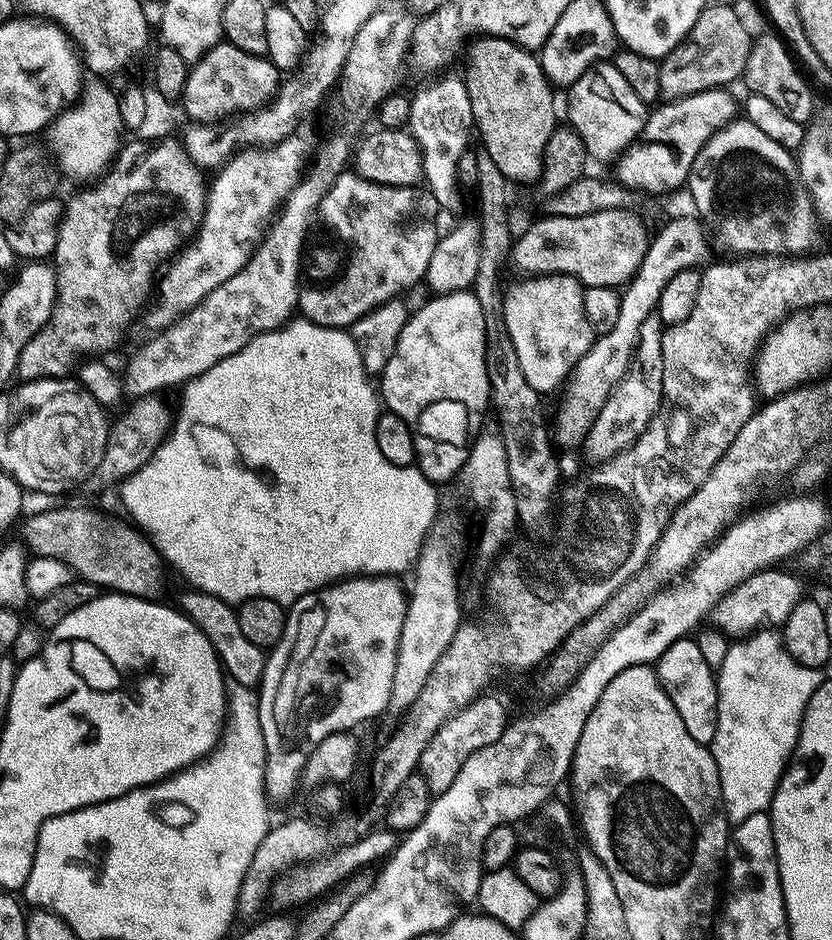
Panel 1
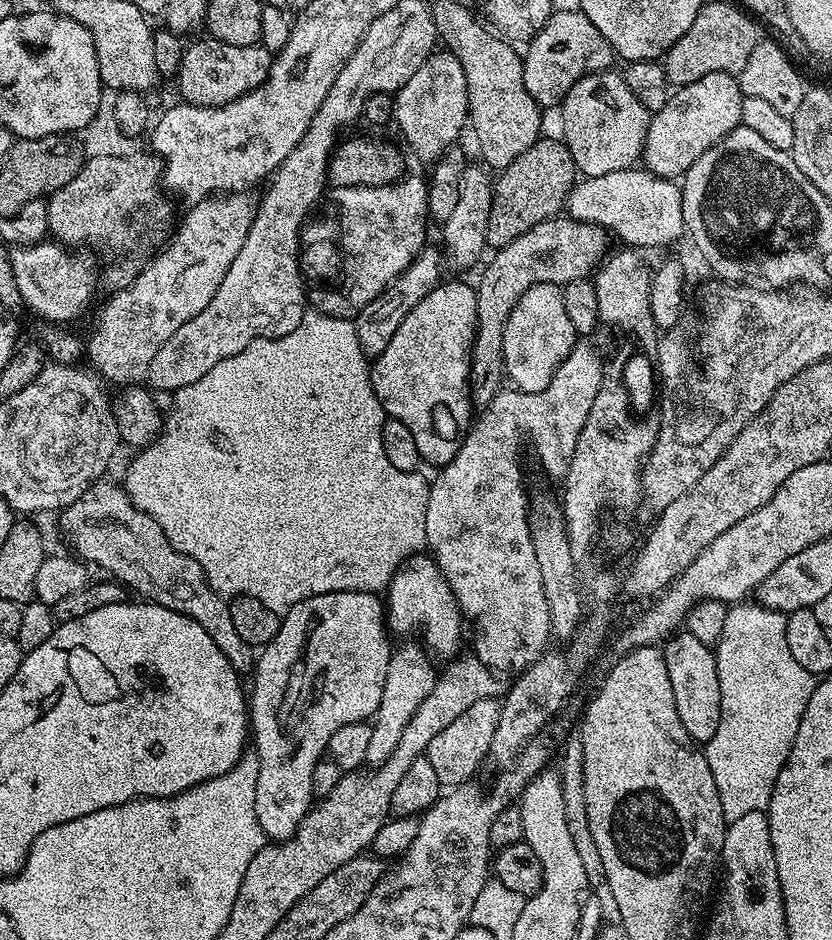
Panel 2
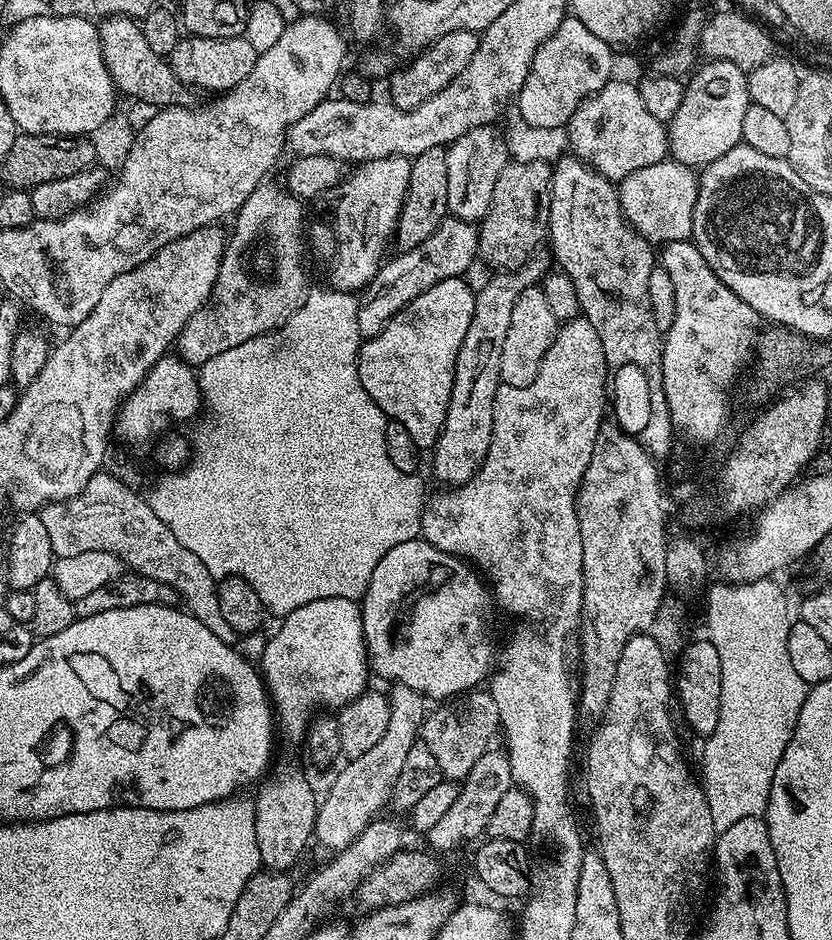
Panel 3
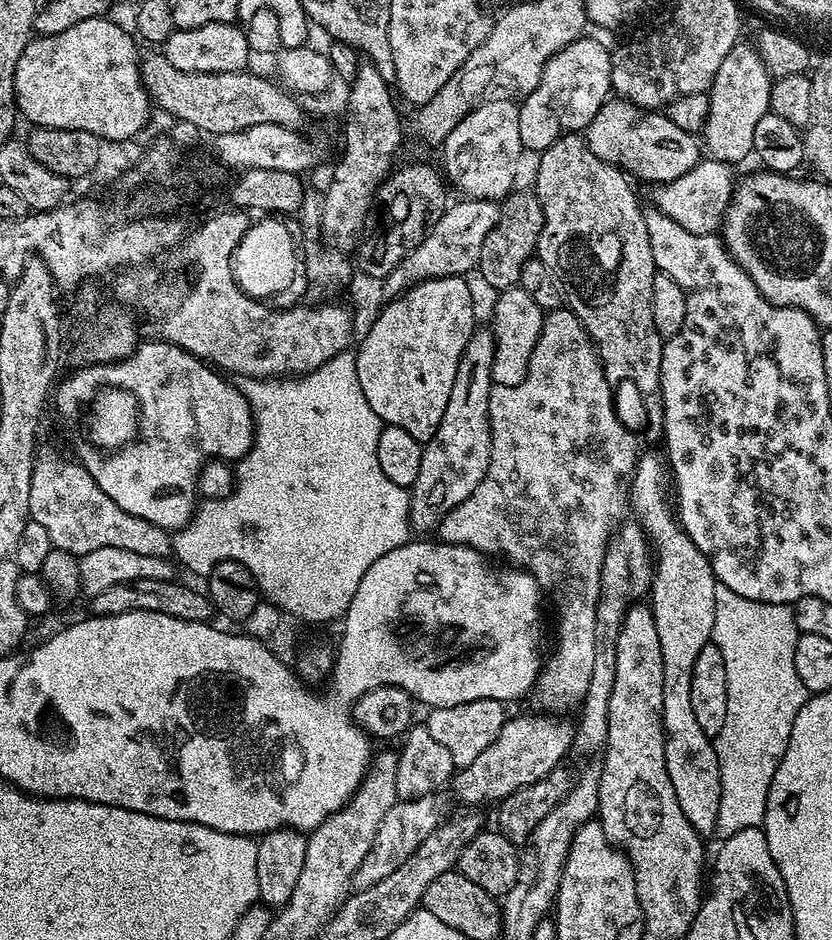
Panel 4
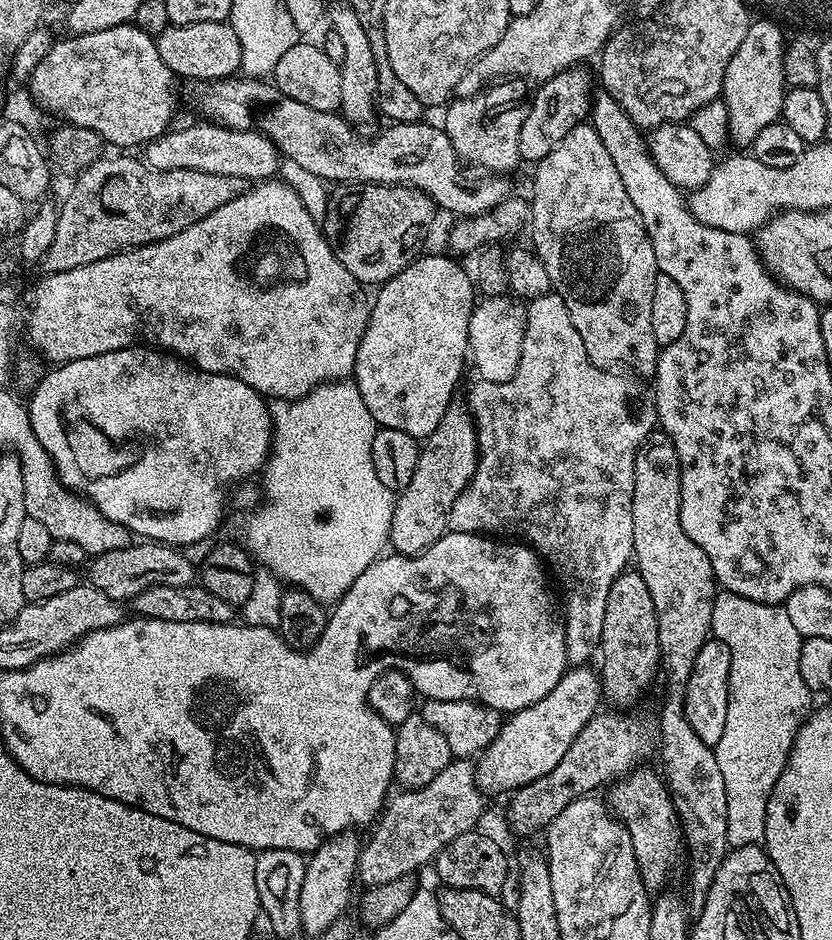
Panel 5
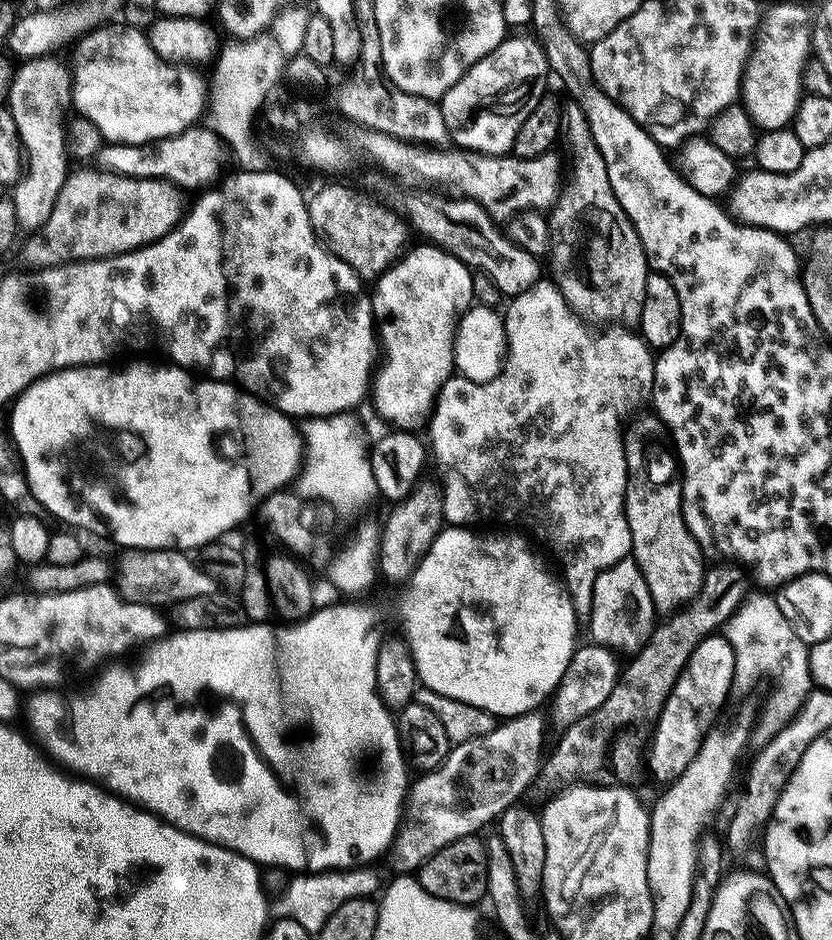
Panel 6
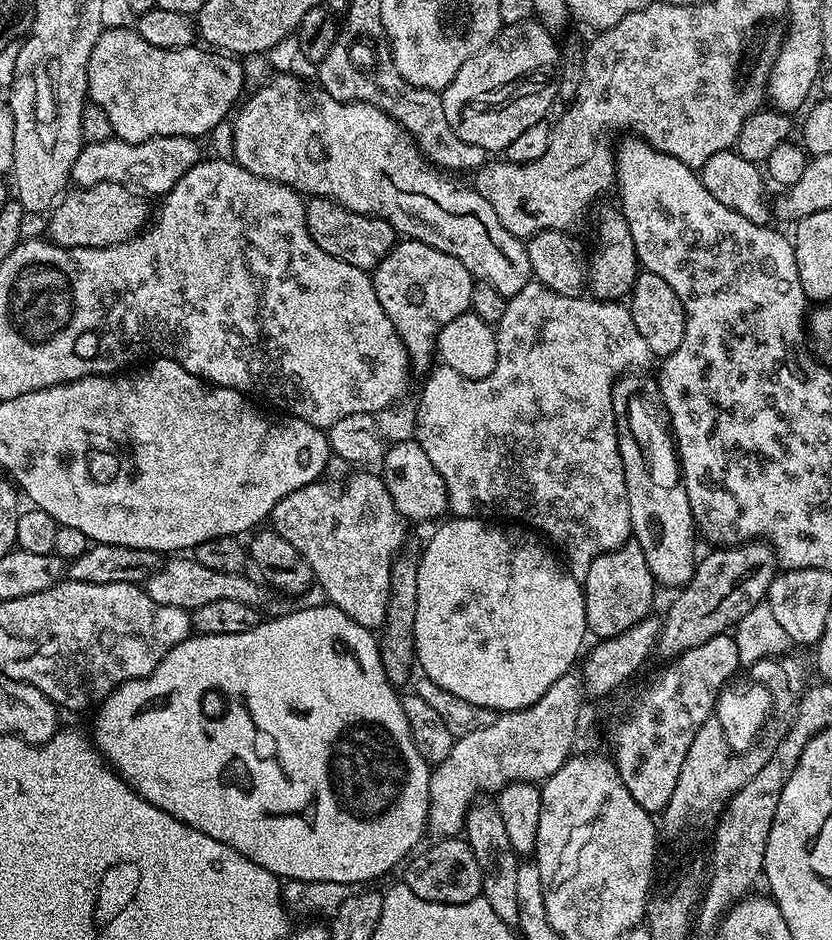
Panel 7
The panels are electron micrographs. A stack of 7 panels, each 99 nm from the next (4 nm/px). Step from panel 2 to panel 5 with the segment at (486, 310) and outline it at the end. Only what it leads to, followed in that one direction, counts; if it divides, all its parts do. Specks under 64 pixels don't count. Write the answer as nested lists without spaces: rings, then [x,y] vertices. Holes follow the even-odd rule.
[[[459,402],[448,405],[442,422],[423,441],[414,478],[396,496],[394,514],[390,522],[388,542],[393,553],[417,556],[449,531],[448,515],[462,490],[472,481],[476,461],[480,458],[478,433],[474,416]]]

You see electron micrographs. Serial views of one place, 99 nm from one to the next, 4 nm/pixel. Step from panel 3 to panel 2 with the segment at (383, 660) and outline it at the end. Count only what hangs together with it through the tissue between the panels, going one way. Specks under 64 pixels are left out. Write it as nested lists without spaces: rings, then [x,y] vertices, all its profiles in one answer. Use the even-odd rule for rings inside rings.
[[[431,555],[409,556],[393,572],[392,581],[386,589],[386,624],[395,635],[396,632],[400,636],[407,632],[420,632],[424,639],[423,647],[429,653],[437,652],[440,656],[452,658],[459,653],[456,651],[460,648],[460,620],[462,613],[456,605],[456,596],[448,584],[448,578]]]

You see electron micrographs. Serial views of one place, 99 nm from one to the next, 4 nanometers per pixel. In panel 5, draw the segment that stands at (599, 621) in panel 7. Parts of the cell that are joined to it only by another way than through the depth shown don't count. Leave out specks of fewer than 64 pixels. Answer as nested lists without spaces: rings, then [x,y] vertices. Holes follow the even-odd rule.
[[[635,570],[621,571],[620,575],[612,581],[612,584],[608,587],[608,597],[606,598],[606,608],[604,610],[604,621],[602,622],[602,634],[598,641],[599,655],[604,655],[604,672],[602,671],[602,692],[605,697],[608,696],[613,700],[613,705],[624,706],[620,704],[632,704],[648,687],[652,684],[652,679],[655,678],[656,672],[658,676],[658,669],[661,667],[662,661],[660,658],[660,643],[658,642],[658,618],[656,617],[656,611],[654,610],[654,598],[650,598],[650,590],[646,590],[646,582],[642,582],[639,572]]]

